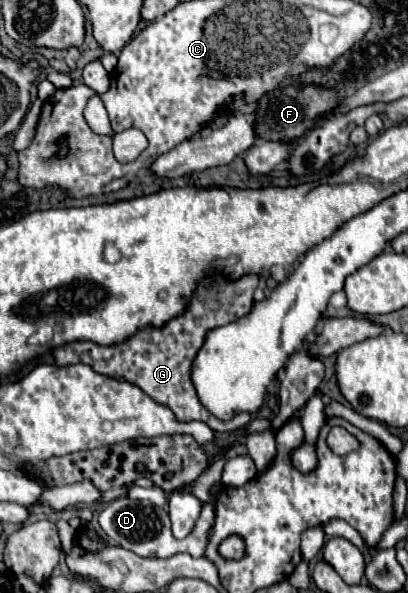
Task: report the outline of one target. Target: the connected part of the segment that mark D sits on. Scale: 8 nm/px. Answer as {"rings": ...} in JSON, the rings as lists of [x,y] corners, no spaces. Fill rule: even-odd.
{"rings":[[[121,496],[113,502],[109,502],[101,512],[99,512],[99,526],[103,530],[103,534],[107,536],[107,540],[115,546],[121,546],[125,550],[135,552],[137,556],[149,556],[149,558],[169,558],[173,554],[179,552],[187,552],[193,558],[199,558],[205,552],[207,546],[207,532],[213,526],[213,518],[215,511],[212,505],[204,506],[201,510],[201,516],[193,528],[193,532],[183,538],[177,540],[171,534],[171,524],[169,524],[169,514],[151,504],[149,500],[131,500],[129,496]]]}

